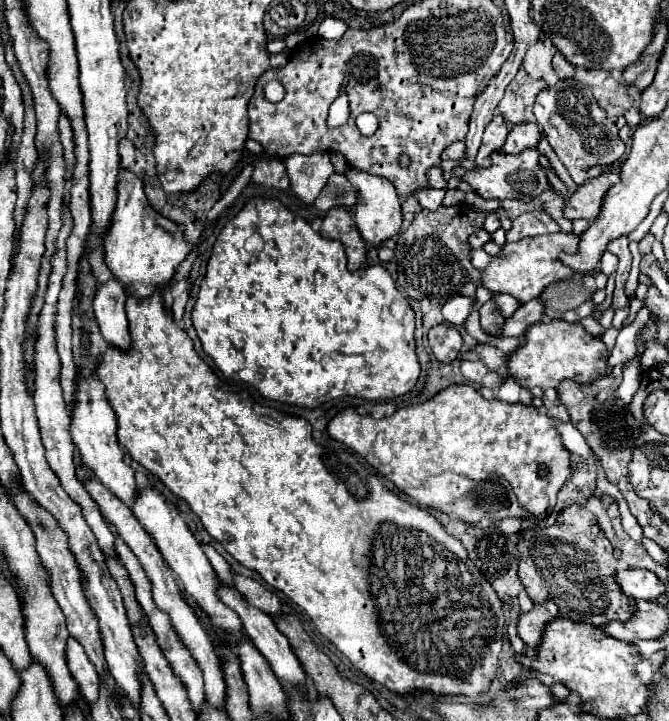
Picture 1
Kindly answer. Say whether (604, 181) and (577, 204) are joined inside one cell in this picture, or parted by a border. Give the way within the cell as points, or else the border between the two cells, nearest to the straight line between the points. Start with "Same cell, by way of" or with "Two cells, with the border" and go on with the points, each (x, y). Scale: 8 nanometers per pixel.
Same cell, by way of (588, 190)

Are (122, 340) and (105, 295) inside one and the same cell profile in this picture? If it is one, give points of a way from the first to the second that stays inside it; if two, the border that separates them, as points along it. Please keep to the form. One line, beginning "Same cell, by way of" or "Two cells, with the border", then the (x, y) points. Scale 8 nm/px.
Same cell, by way of (110, 319)

